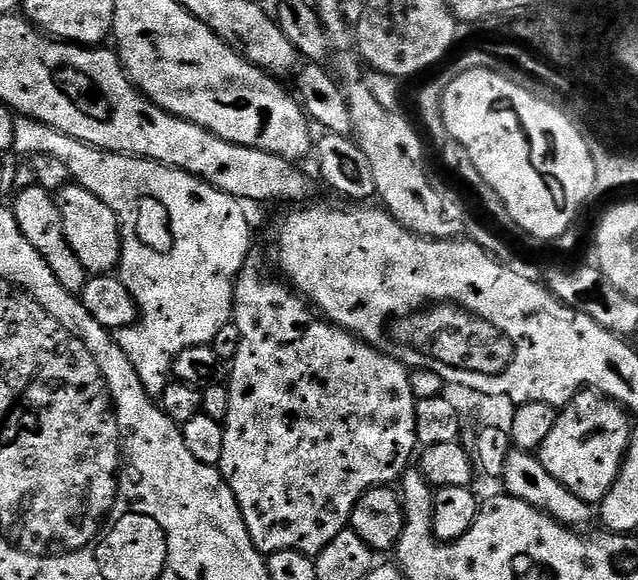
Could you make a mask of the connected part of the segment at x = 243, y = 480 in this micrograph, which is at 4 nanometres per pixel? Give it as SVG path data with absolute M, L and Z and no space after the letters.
M246 268L237 277L233 288L233 317L239 328L239 352L231 360L231 369L227 374L227 385L231 396L231 408L227 408L223 432L223 456L220 472L231 488L235 500L241 509L247 532L262 555L268 556L280 550L298 550L310 556L316 556L339 532L349 526L349 517L359 499L375 486L389 486L396 483L410 469L415 451L418 449L417 429L415 428L415 408L417 398L413 395L410 371L402 362L389 354L379 352L373 346L361 341L355 334L348 334L340 326L315 313L314 307L306 302L296 290L284 281L264 278L257 270Z

